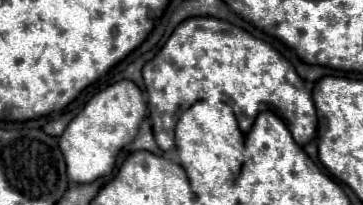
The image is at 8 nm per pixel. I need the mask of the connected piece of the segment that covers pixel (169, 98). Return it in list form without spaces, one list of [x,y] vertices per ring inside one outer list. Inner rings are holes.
[[[206,16],[206,18],[188,18],[188,20],[184,20],[182,24],[178,24],[176,26],[176,30],[172,32],[172,36],[168,38],[168,42],[162,46],[162,50],[158,52],[158,56],[154,58],[154,60],[150,60],[146,66],[144,66],[144,70],[142,70],[142,74],[144,74],[144,84],[146,84],[146,92],[148,92],[148,106],[150,106],[150,118],[152,118],[152,130],[154,130],[154,138],[156,138],[156,144],[164,150],[164,152],[168,152],[168,150],[172,150],[174,148],[174,128],[176,128],[176,122],[178,122],[178,118],[180,118],[180,114],[186,110],[186,108],[190,108],[190,106],[194,106],[196,102],[208,102],[208,104],[220,104],[220,102],[224,102],[224,104],[228,104],[232,110],[234,110],[234,116],[236,116],[236,120],[238,120],[238,126],[240,126],[240,130],[242,130],[242,134],[244,134],[244,152],[245,152],[245,141],[246,134],[248,134],[248,130],[250,130],[250,126],[252,126],[252,122],[256,120],[256,116],[262,112],[262,110],[272,110],[274,114],[278,114],[284,122],[286,122],[286,126],[288,126],[288,130],[292,132],[292,136],[294,136],[294,140],[300,144],[300,146],[304,146],[304,144],[308,144],[312,138],[314,138],[314,134],[316,134],[316,108],[314,108],[314,102],[312,102],[312,94],[310,94],[310,90],[306,88],[306,84],[304,84],[304,80],[296,74],[296,70],[294,70],[294,66],[280,54],[280,52],[276,52],[268,42],[262,42],[262,40],[258,40],[258,38],[254,38],[254,36],[250,36],[246,30],[242,30],[242,28],[238,28],[238,26],[234,26],[234,24],[230,24],[230,22],[224,22],[224,20],[218,20],[218,18],[210,18],[210,16]]]

